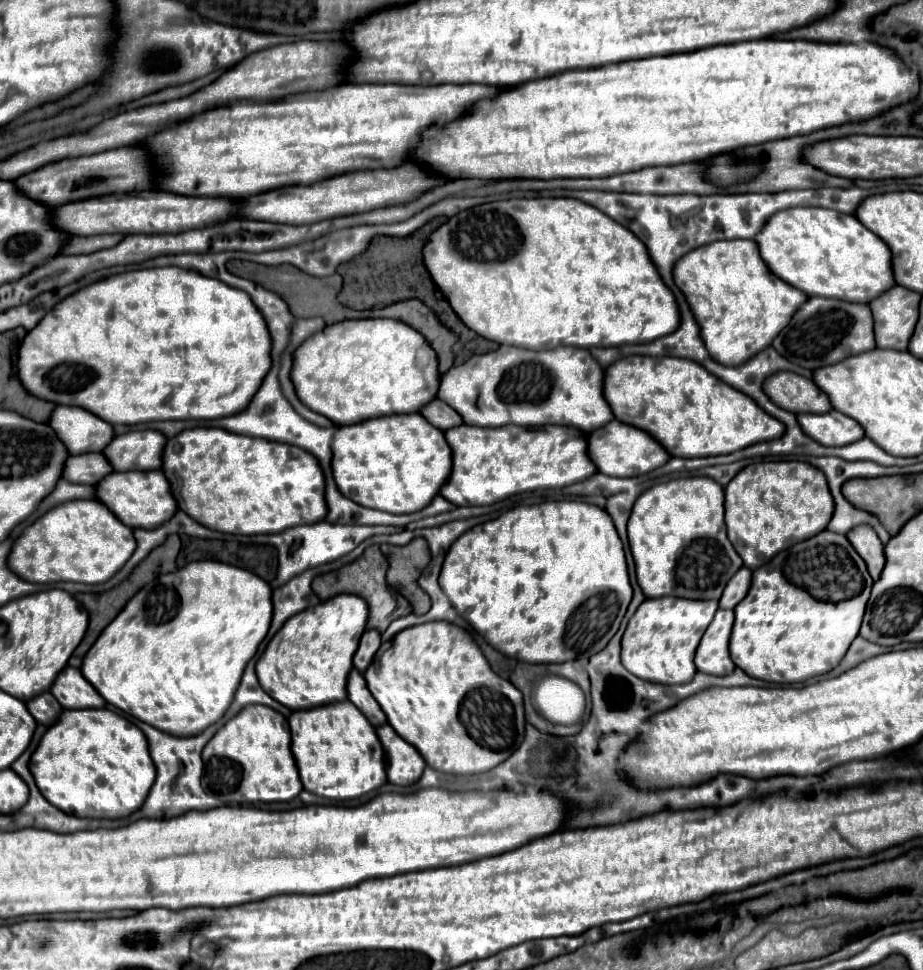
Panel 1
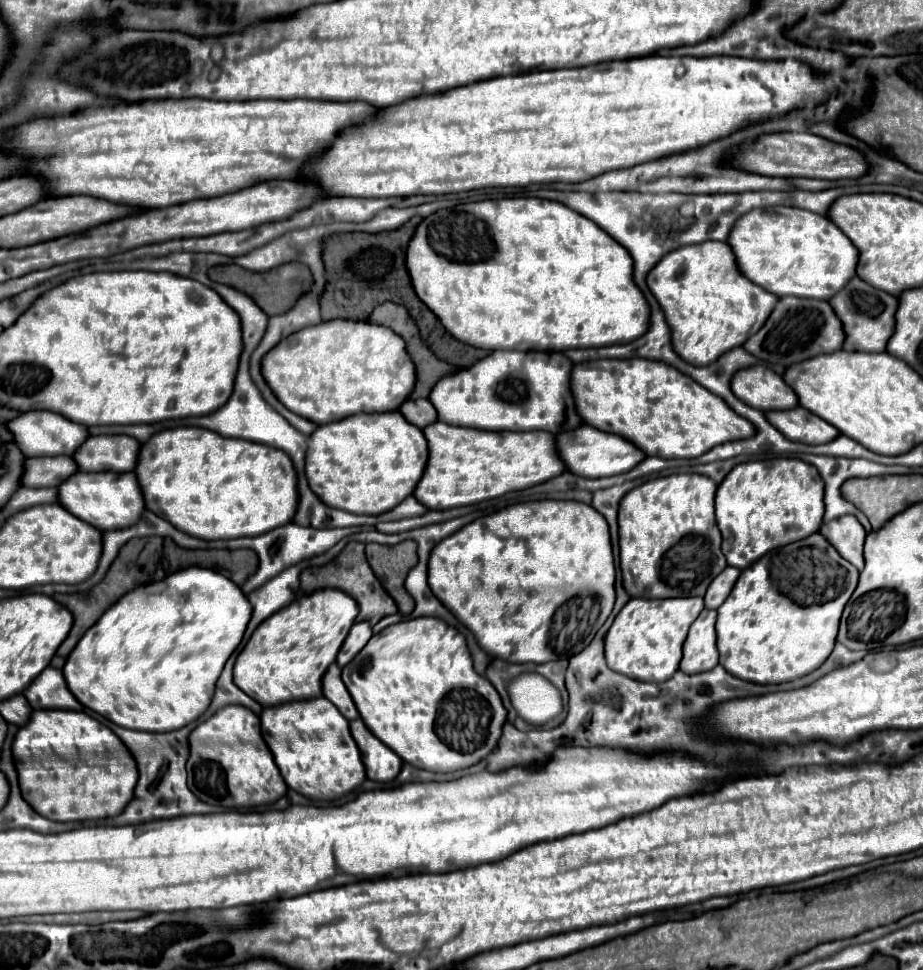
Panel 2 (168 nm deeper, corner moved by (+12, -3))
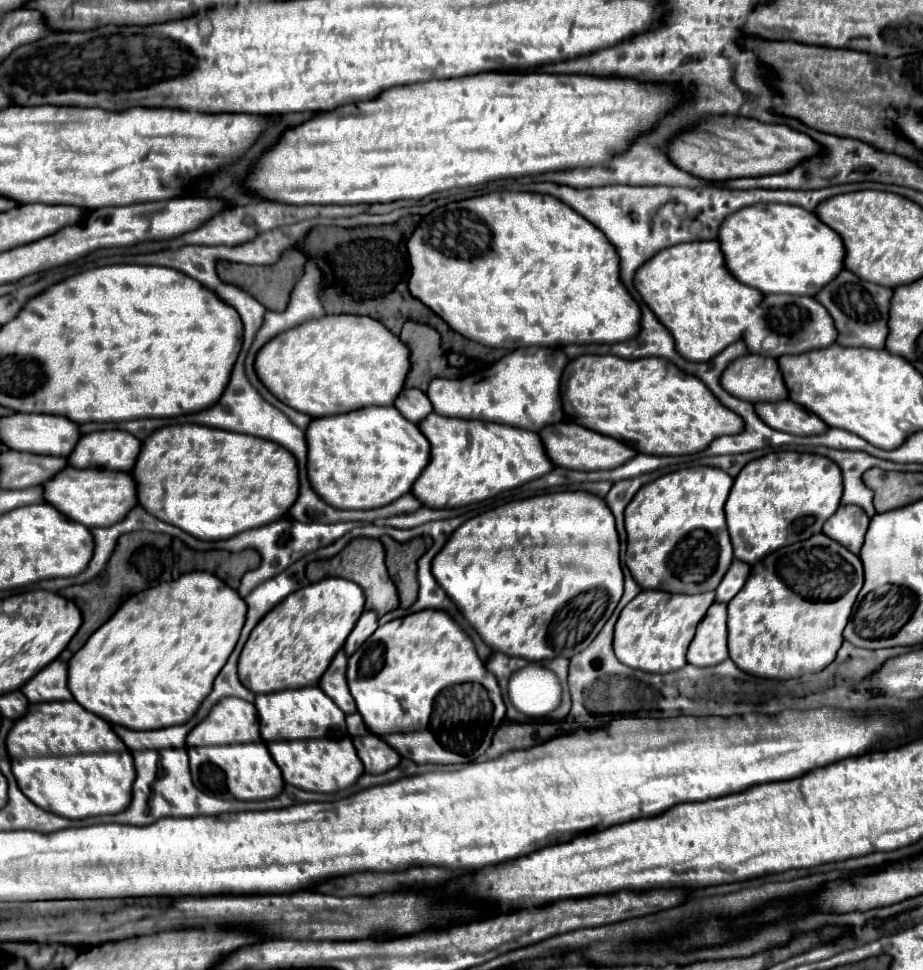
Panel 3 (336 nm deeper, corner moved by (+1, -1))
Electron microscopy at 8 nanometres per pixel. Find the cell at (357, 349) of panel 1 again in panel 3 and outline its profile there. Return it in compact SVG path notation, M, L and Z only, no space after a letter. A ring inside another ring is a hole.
M326 315L322 319L306 321L286 333L268 341L256 355L256 373L262 383L286 405L310 417L342 415L354 409L372 405L394 405L398 393L404 389L410 371L408 347L392 335L380 321L358 315Z

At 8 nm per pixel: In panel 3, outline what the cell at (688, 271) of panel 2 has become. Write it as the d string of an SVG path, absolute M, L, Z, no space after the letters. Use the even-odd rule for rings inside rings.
M690 241L684 245L674 245L672 249L664 249L664 253L658 253L652 257L652 261L648 261L648 265L642 265L636 271L634 285L642 299L654 309L656 317L672 333L676 351L688 361L710 361L728 345L740 341L748 321L754 317L754 307L758 307L764 297L760 291L740 283L734 275L730 275L720 241Z

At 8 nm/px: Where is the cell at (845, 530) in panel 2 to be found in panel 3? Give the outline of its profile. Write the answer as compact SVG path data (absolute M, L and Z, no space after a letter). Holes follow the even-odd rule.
M840 505L838 513L834 513L824 525L824 533L844 545L848 551L860 555L864 545L864 535L868 531L870 519L856 505Z

